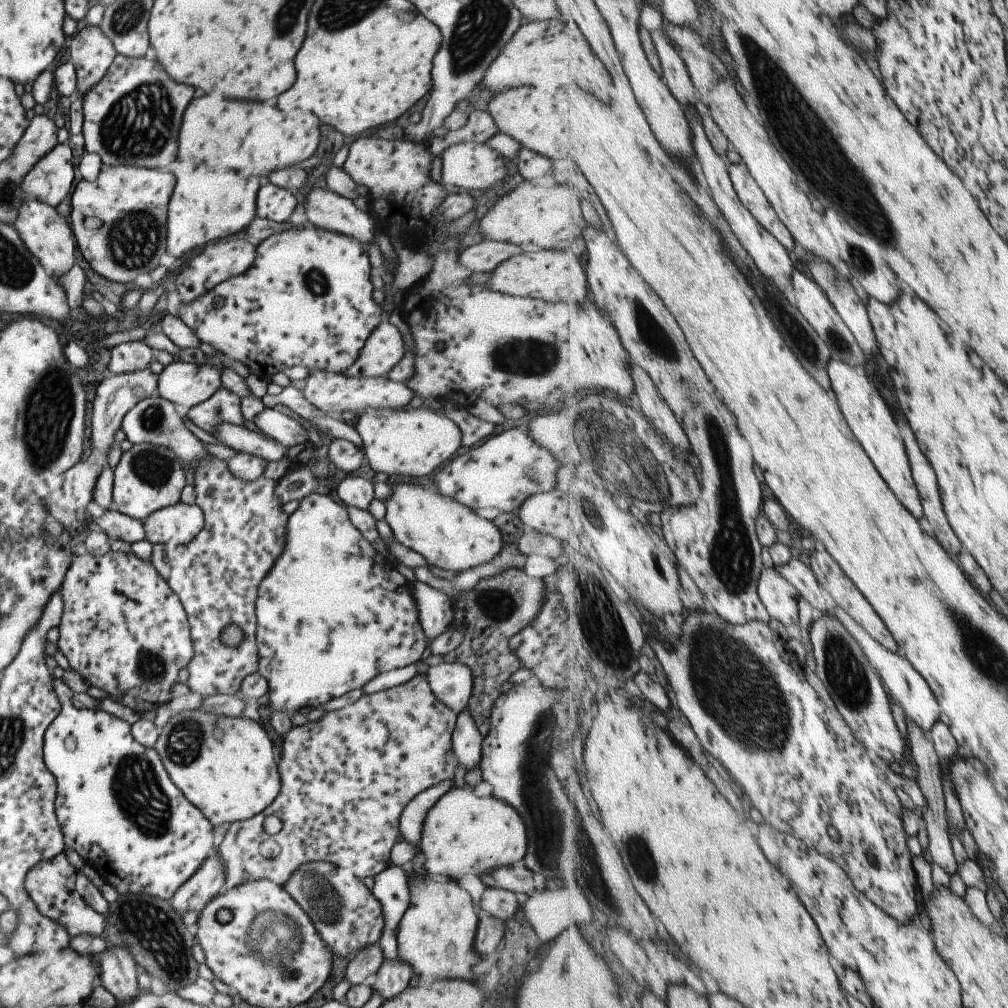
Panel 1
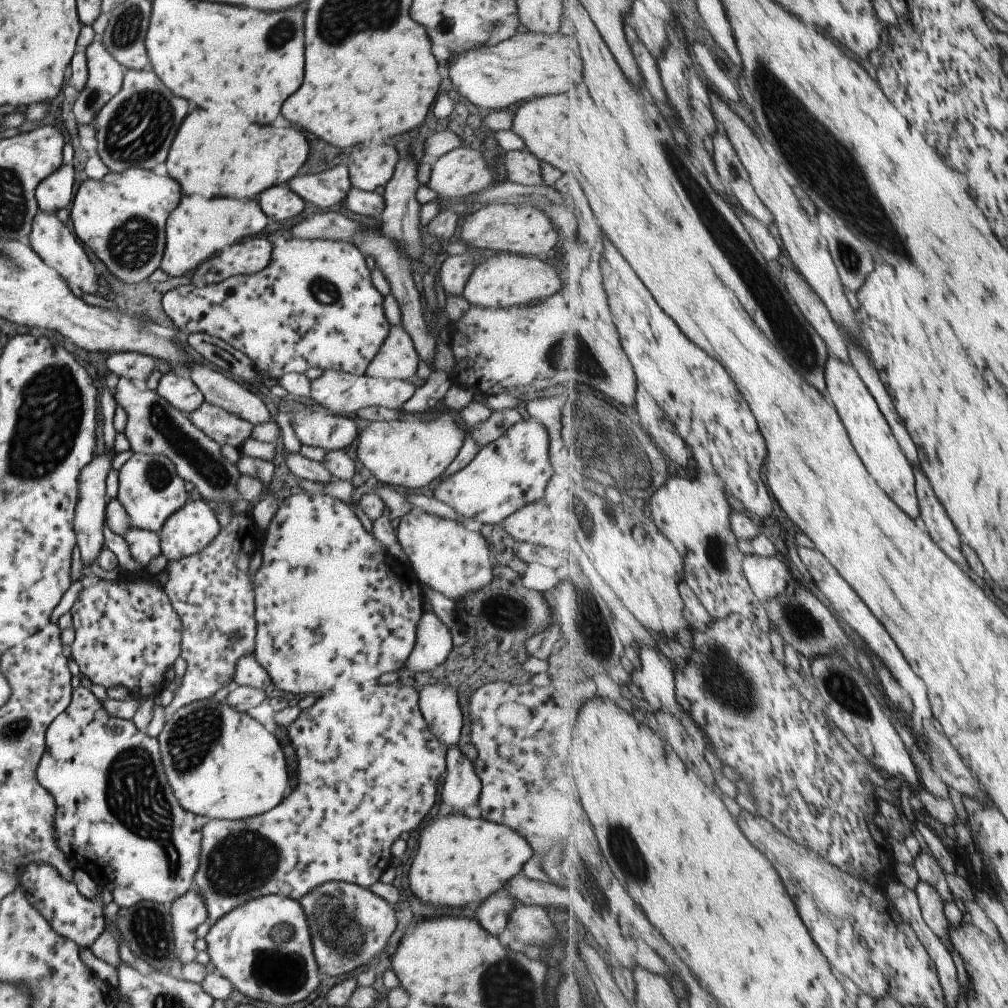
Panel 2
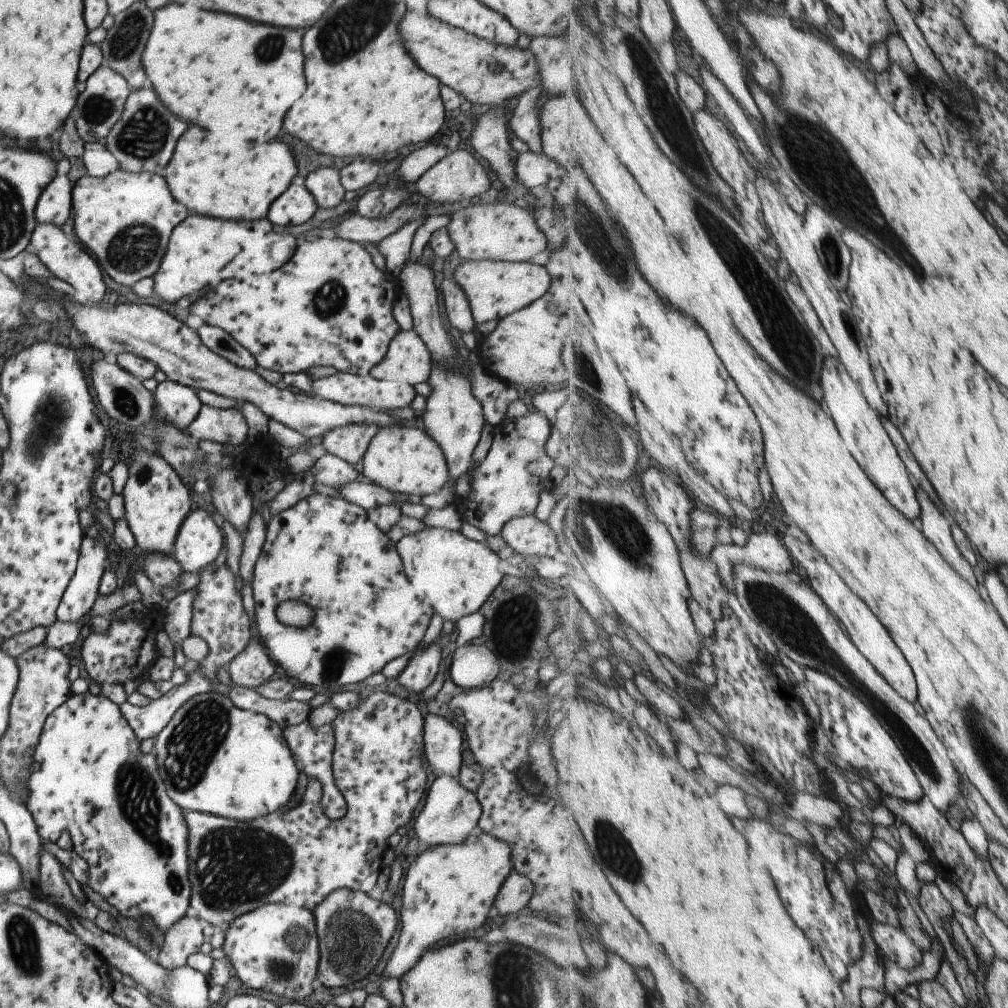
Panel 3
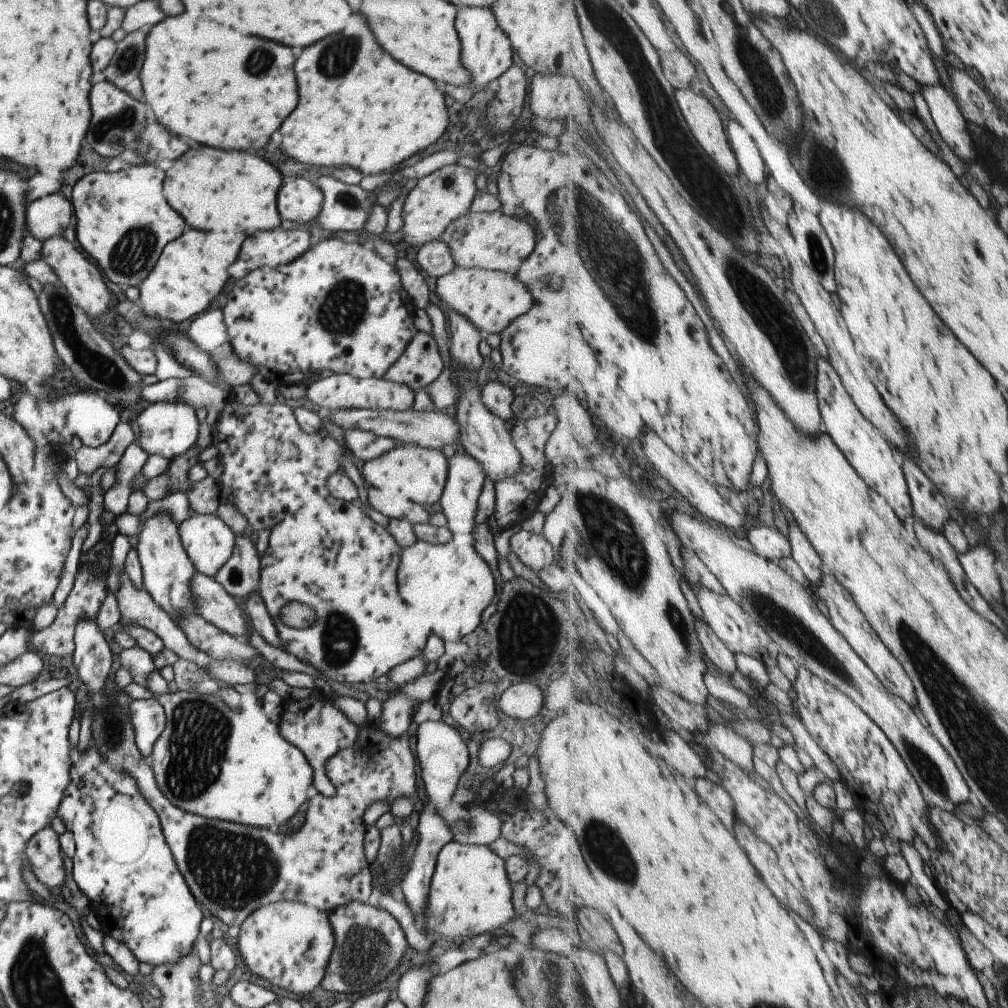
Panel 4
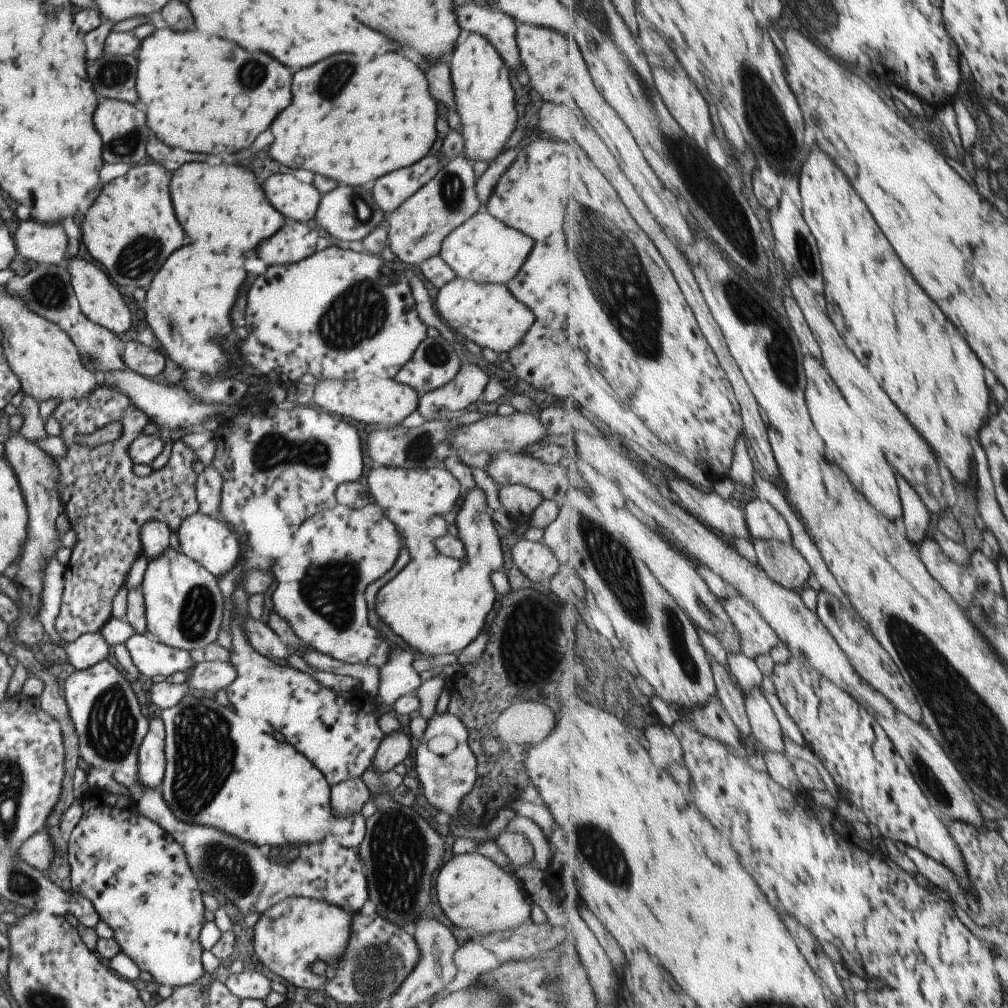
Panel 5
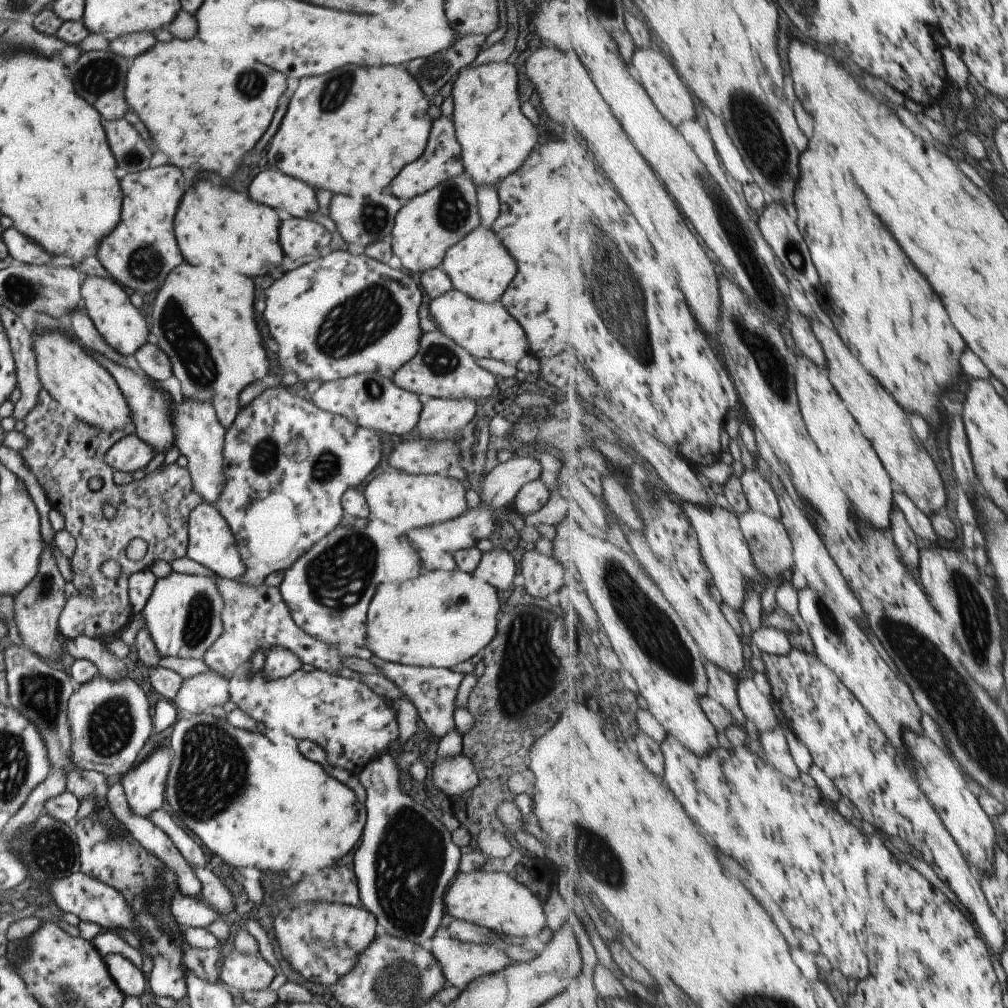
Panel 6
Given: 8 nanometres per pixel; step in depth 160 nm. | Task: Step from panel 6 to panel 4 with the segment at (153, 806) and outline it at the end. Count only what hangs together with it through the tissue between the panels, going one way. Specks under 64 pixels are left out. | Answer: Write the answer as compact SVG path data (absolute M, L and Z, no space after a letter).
M155 696L150 699L135 699L129 703L128 715L134 732L135 746L146 764L152 744L164 727L163 707Z

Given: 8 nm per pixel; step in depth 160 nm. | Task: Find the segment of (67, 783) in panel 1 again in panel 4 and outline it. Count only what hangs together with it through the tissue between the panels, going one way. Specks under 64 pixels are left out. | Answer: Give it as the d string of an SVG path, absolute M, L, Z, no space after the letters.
M93 743L83 752L69 745L68 759L70 784L64 788L54 817L61 818L64 828L74 838L75 852L71 858L70 873L76 887L89 899L89 910L97 913L104 933L122 942L138 962L148 962L153 966L177 966L178 960L193 950L194 942L199 937L199 922L206 914L196 903L175 866L158 816L147 799L140 795L135 779L123 771L114 771Z

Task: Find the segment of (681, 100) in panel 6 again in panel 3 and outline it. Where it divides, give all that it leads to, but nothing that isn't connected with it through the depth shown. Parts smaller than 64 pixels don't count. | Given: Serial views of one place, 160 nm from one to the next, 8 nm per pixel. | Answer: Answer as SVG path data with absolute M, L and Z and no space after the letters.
M705 110L693 114L697 132L704 141L717 172L729 184L736 196L747 203L745 197L747 184L752 177L745 166L736 138L715 115Z

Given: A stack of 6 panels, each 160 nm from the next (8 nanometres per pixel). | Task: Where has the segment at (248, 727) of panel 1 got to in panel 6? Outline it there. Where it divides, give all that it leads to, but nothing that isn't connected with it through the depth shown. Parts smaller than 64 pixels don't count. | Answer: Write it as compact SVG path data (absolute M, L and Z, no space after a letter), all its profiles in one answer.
M201 711L200 713L195 713L194 715L179 715L176 718L176 721L172 724L171 734L169 736L169 745L168 747L171 749L170 752L170 765L168 766L168 773L166 776L166 787L164 788L164 797L167 800L167 804L169 804L169 808L173 810L173 817L176 821L181 822L181 824L185 824L185 828L187 830L191 830L203 844L214 854L219 855L223 862L226 864L230 864L233 867L240 868L241 866L255 866L255 868L259 868L260 871L265 870L265 872L271 872L271 870L275 870L275 872L287 872L287 870L297 870L299 874L307 874L307 872L313 872L313 870L317 870L317 868L323 868L325 864L329 864L329 862L337 862L343 854L347 854L351 848L355 848L357 846L357 839L361 836L362 828L364 827L364 822L366 821L366 810L363 803L359 803L355 795L353 795L353 791L349 789L346 785L337 781L331 777L317 762L313 762L301 755L293 746L296 746L296 742L291 742L291 744L273 744L271 740L267 740L267 736L263 736L261 732L258 731L248 731L241 730L240 728L231 726L227 722L227 719L214 717L210 711Z

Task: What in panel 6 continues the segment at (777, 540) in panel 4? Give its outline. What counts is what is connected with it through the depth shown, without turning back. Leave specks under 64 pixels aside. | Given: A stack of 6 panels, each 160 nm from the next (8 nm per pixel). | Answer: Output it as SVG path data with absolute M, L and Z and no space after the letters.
M759 468L743 470L740 482L750 509L762 512L778 521L782 520L778 494Z

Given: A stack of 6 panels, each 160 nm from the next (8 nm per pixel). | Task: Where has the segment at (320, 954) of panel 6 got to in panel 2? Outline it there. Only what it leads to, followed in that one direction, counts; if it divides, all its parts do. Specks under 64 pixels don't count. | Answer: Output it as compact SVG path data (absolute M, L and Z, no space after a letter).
M275 894L248 900L213 922L204 940L215 970L251 1000L289 1006L305 1000L319 984L307 921L295 899Z

